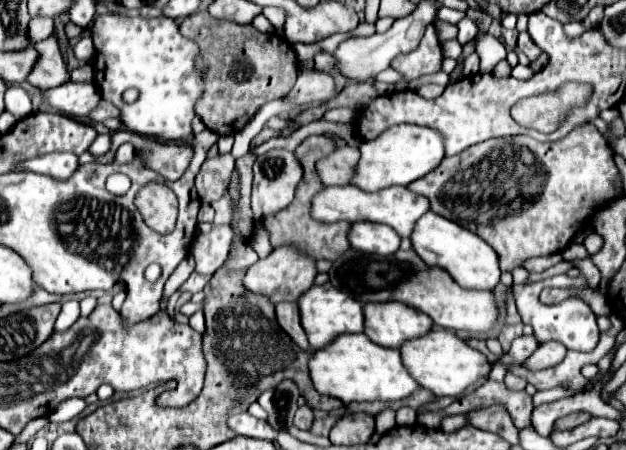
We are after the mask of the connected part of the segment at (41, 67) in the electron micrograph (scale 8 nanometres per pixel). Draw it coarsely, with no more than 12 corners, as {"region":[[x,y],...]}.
{"region":[[56,38],[38,42],[28,82],[40,90],[70,82]]}

